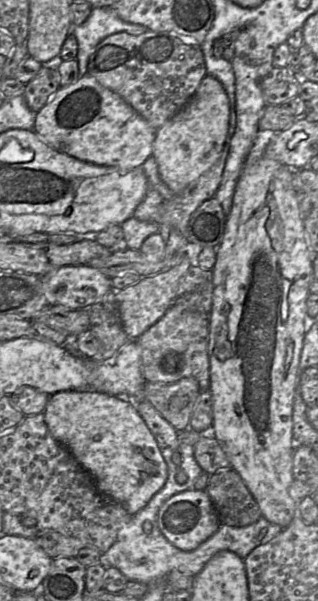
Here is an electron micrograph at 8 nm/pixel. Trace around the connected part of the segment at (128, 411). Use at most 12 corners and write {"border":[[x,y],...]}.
{"border":[[59,391],[51,435],[132,516],[167,464],[132,400]]}

